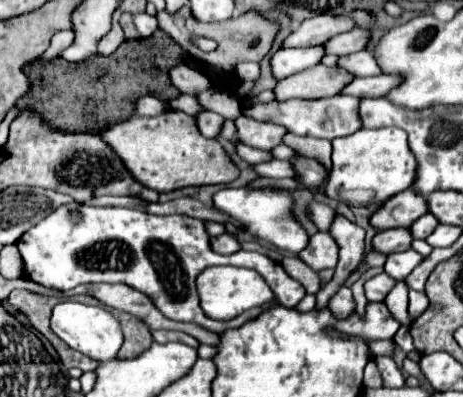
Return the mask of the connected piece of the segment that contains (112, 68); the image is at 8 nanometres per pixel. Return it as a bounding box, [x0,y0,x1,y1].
[19,28,241,132]

